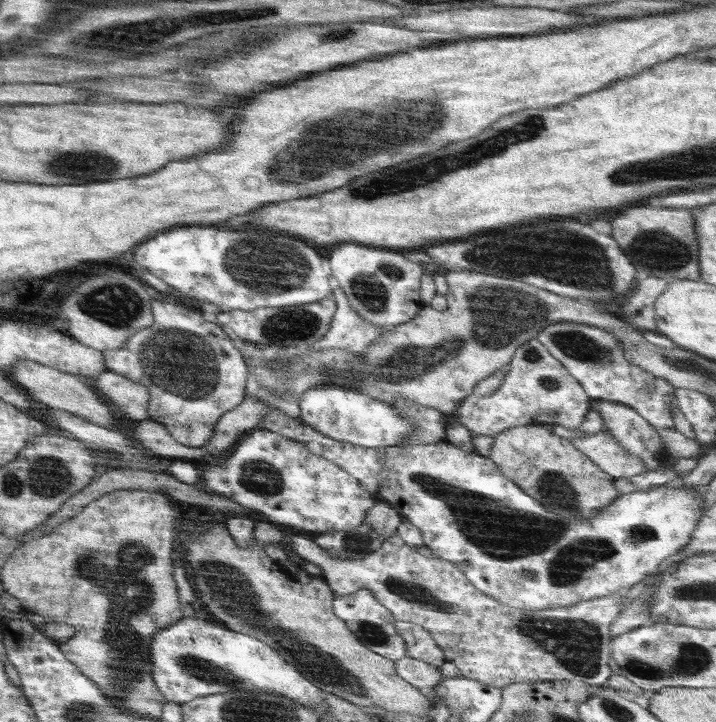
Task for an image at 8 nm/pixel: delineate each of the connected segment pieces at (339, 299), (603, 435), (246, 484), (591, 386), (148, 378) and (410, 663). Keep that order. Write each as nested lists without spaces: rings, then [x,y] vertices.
[[[333,280],[334,300],[337,303],[329,332],[312,346],[308,346],[304,353],[312,353],[312,351],[320,351],[320,349],[343,348],[346,354],[356,353],[362,355],[366,353],[366,347],[372,345],[383,332],[390,332],[391,329],[383,327],[378,329],[368,325],[366,320],[354,312],[348,300],[345,298],[344,292],[335,284]]]
[[[604,428],[574,438],[570,443],[614,479],[633,477],[646,472],[644,462],[634,454],[626,452],[622,446],[618,446],[618,442]]]
[[[264,428],[246,434],[226,459],[201,462],[202,481],[207,492],[224,495],[236,504],[262,512],[268,522],[287,524],[302,532],[330,532],[354,530],[366,518],[368,509],[376,504],[373,494],[364,489],[351,474],[336,463],[316,455],[304,445]]]
[[[556,322],[544,328],[538,334],[537,340],[580,382],[591,400],[602,399],[626,404],[657,429],[674,428],[672,410],[679,408],[675,398],[675,386],[666,379],[630,363],[624,357],[621,340],[611,332],[584,322]]]
[[[156,296],[152,303],[152,317],[152,327],[140,330],[122,348],[102,351],[106,370],[146,385],[151,396],[147,418],[164,425],[172,438],[180,444],[196,449],[206,445],[212,438],[216,422],[244,401],[249,370],[242,354],[236,350],[235,343],[226,336],[227,332],[216,323],[206,320],[197,307],[190,308],[183,301],[180,304],[170,304],[170,300]]]
[[[408,656],[395,660],[395,674],[420,691],[429,691],[443,681],[439,667]]]

